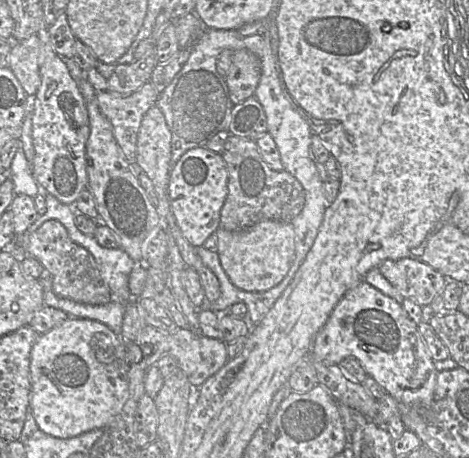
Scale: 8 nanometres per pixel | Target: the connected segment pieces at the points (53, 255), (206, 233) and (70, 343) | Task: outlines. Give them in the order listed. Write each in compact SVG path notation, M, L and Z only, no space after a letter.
M57 220L44 221L35 231L16 236L16 247L22 247L25 255L35 258L50 273L56 295L86 305L105 305L113 301L113 293L105 282L93 255L72 240L66 228Z
M207 148L185 152L170 172L170 210L186 240L195 248L204 246L221 224L221 210L228 194L228 171L223 157Z
M70 318L40 335L33 345L29 411L41 431L57 438L103 429L129 397L128 371L120 334L97 321Z

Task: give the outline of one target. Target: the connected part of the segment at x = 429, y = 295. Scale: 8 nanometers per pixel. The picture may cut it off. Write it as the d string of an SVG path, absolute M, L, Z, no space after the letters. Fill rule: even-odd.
M412 258L387 259L378 268L404 298L420 306L431 305L448 280L440 271Z

